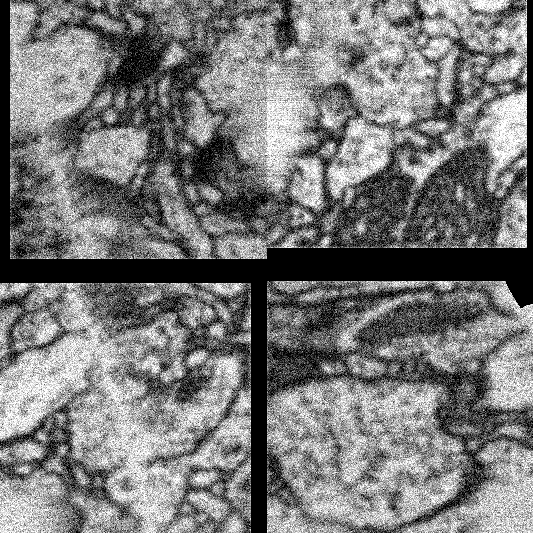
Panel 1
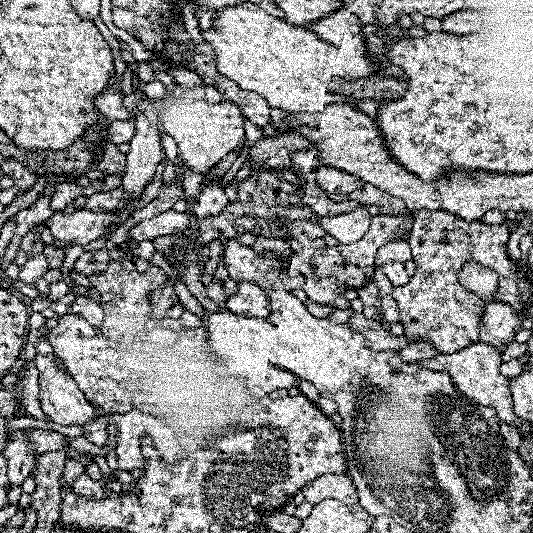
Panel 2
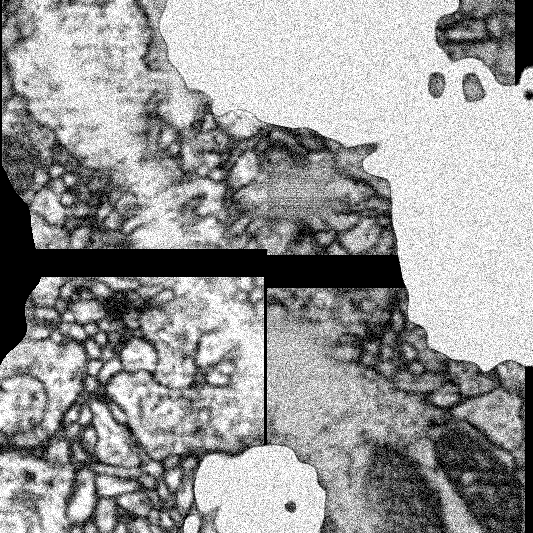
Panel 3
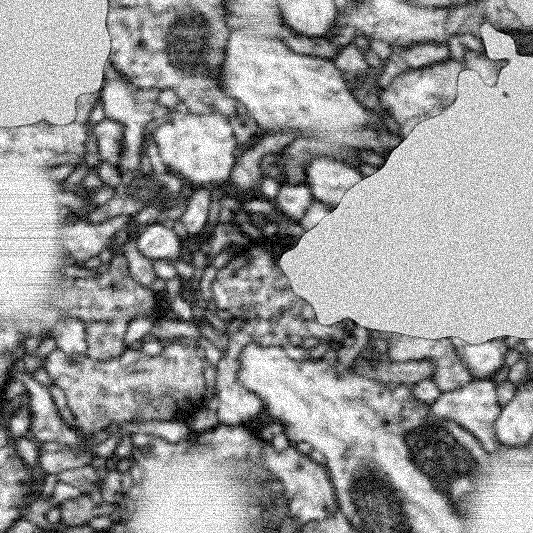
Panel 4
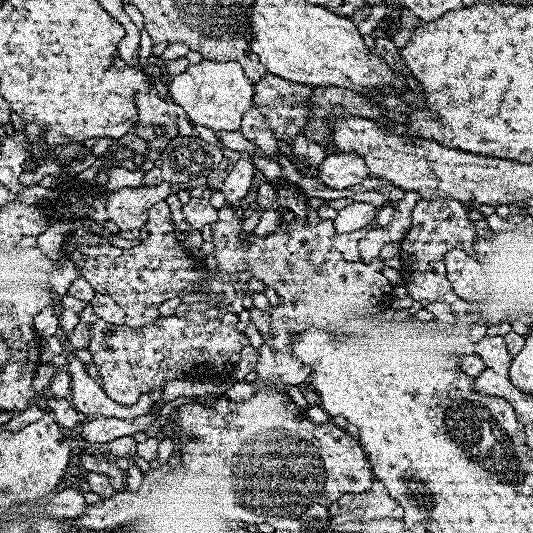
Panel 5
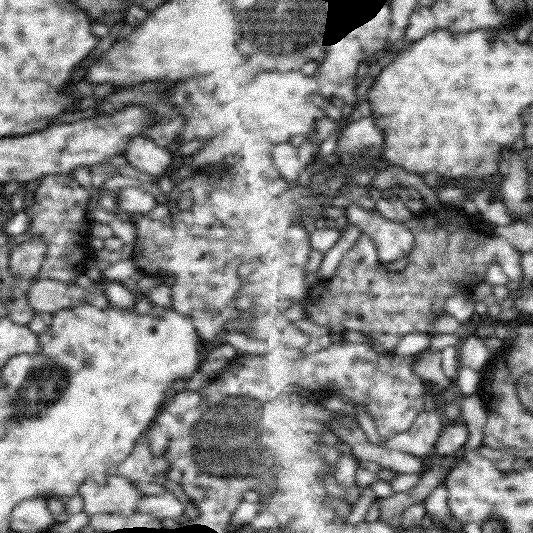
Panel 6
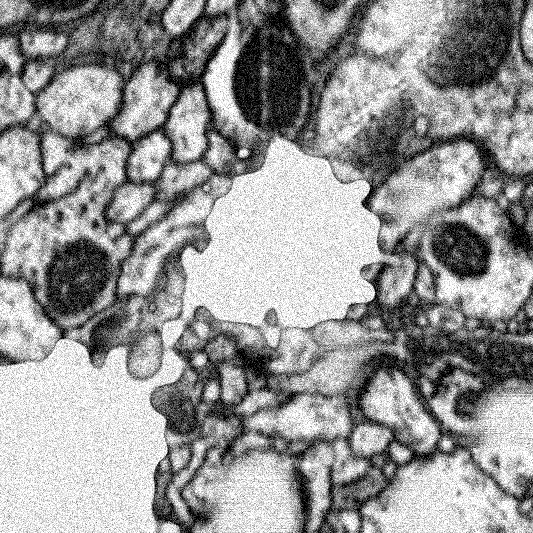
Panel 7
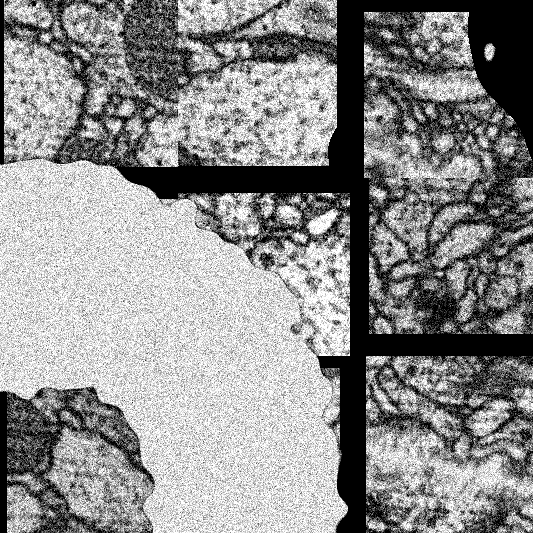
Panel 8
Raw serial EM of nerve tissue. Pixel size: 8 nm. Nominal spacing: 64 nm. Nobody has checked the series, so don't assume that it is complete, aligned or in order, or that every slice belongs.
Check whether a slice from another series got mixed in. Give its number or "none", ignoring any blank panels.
7

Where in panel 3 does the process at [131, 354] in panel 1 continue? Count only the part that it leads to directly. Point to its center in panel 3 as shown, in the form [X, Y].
[174, 328]

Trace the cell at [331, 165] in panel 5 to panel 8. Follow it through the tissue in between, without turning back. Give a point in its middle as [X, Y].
[485, 420]

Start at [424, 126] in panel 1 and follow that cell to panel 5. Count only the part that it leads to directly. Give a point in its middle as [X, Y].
[473, 366]

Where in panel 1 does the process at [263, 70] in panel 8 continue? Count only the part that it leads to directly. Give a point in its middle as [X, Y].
[371, 454]

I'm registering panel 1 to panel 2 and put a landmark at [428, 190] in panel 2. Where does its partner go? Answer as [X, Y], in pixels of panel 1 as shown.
[410, 532]

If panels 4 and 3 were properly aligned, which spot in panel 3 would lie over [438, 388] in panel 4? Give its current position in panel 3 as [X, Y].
[468, 394]

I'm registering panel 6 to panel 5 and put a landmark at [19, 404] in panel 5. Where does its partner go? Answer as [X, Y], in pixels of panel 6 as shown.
[496, 437]

